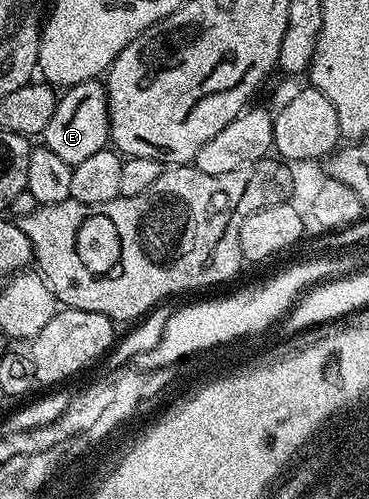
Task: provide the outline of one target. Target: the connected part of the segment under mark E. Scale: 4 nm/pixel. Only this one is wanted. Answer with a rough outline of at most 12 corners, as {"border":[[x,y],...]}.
{"border":[[66,87],[42,145],[74,168],[108,145],[107,88]]}

